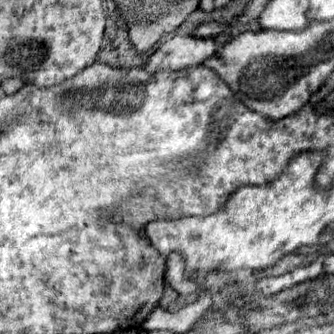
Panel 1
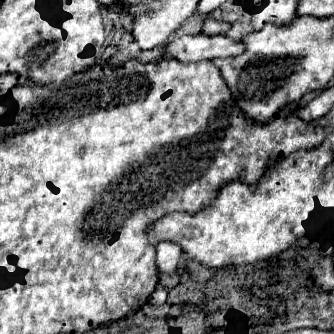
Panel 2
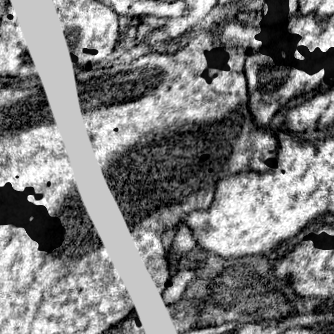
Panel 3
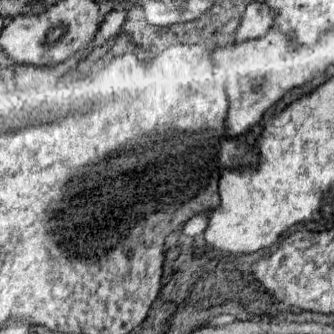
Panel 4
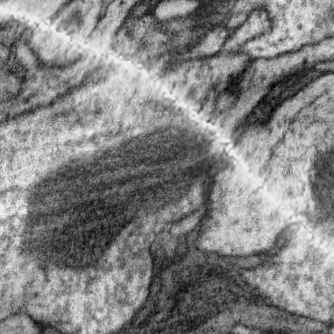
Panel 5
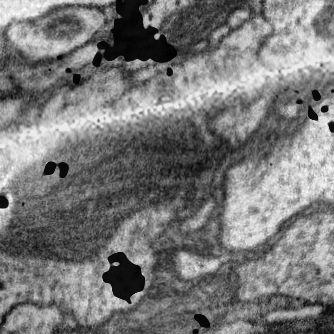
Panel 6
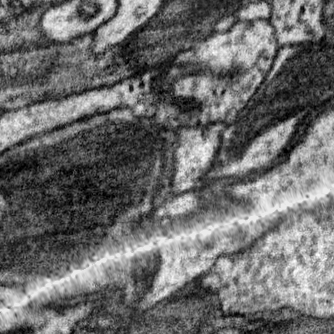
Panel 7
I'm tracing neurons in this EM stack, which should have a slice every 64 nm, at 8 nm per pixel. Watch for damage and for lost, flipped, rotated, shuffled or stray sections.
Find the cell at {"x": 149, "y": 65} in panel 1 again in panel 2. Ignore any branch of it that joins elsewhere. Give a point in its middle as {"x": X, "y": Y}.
{"x": 189, "y": 49}

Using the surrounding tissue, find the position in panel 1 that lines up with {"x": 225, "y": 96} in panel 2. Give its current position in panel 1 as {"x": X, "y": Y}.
{"x": 226, "y": 99}

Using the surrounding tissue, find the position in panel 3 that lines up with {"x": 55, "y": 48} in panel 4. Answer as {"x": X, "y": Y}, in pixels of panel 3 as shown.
{"x": 75, "y": 46}

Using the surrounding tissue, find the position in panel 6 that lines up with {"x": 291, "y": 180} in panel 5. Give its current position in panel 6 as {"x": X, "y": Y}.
{"x": 318, "y": 179}

